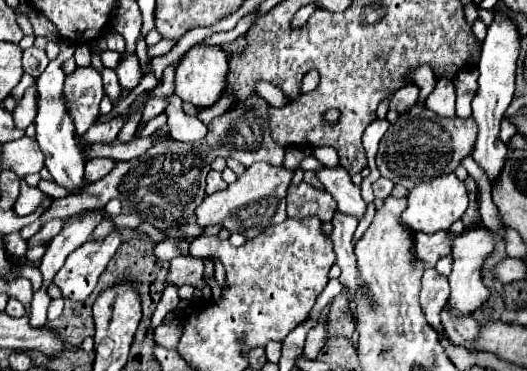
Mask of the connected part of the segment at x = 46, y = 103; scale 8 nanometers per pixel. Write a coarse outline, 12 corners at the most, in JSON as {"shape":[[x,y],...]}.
{"shape":[[75,48],[37,78],[33,120],[45,166],[57,184],[83,190],[85,158],[63,100],[61,64]]}

